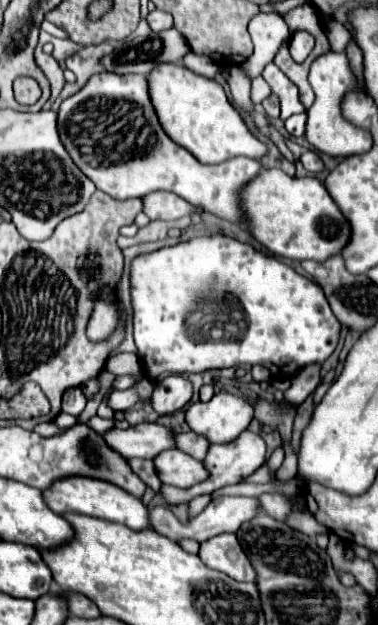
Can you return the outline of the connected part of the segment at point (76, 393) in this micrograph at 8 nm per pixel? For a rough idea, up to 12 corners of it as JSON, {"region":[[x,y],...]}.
{"region":[[82,388],[62,396],[62,412],[78,416],[84,410]]}

